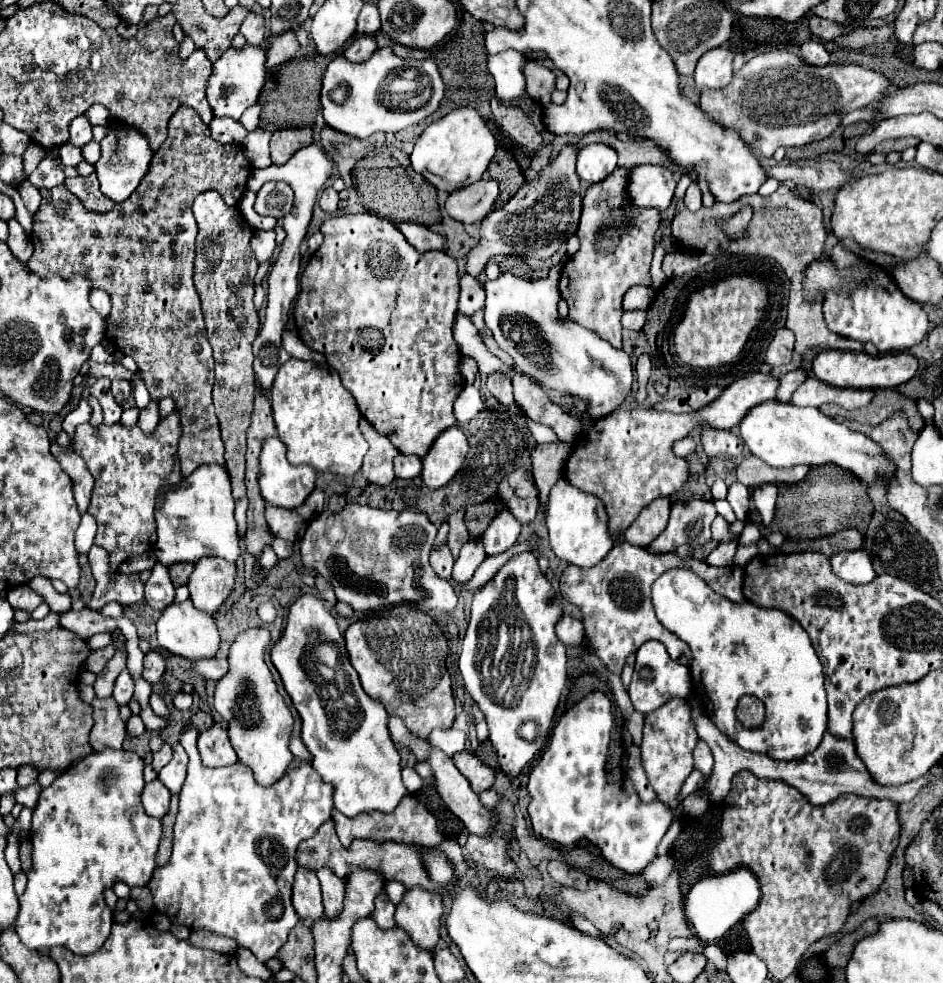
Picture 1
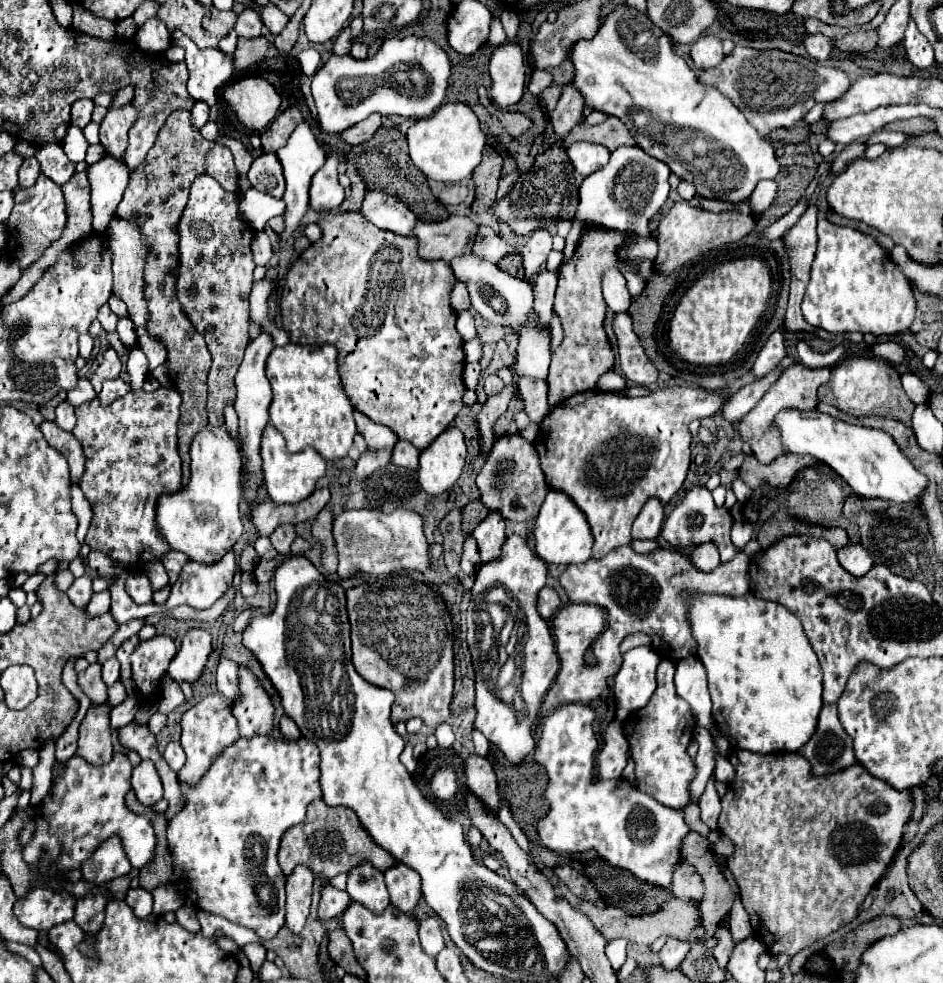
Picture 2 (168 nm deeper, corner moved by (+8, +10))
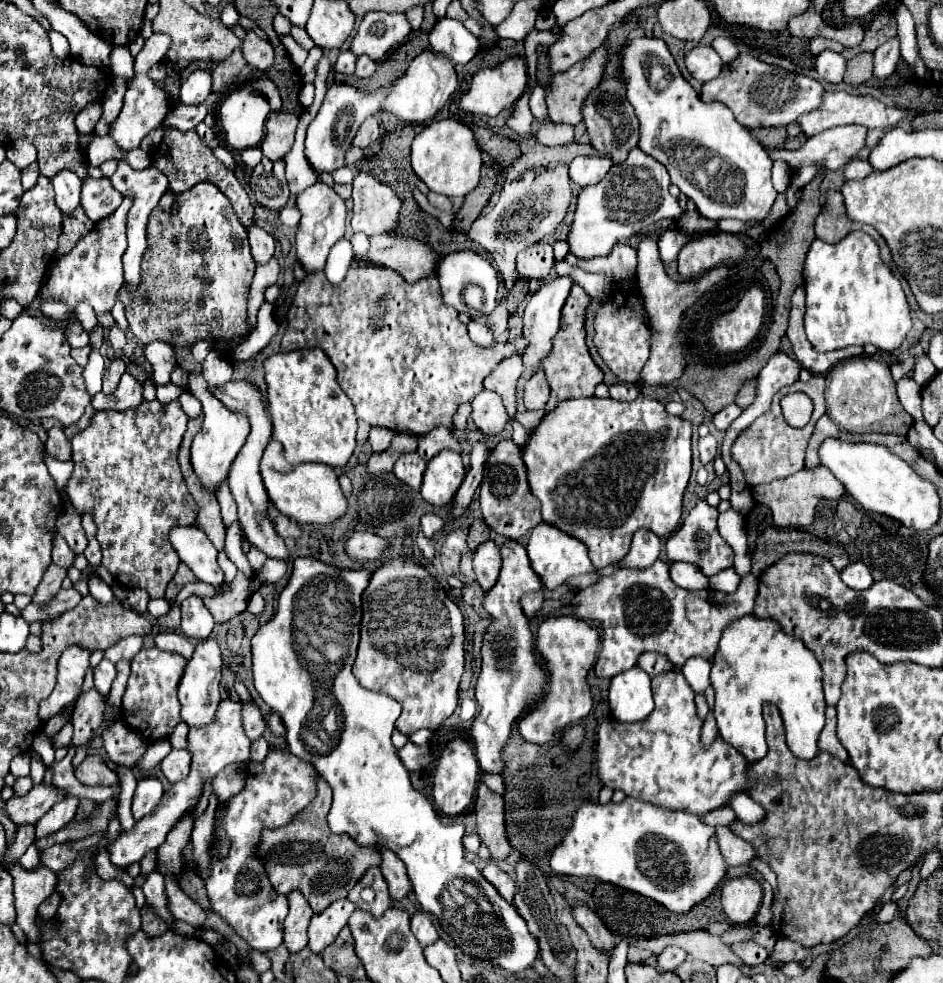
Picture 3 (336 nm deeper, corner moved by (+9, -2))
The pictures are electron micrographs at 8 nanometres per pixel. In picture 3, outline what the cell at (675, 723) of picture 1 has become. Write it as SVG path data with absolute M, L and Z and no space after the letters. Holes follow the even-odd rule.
M678 670L662 672L652 678L652 692L656 708L646 720L636 724L608 720L600 724L596 752L598 752L598 774L602 782L614 790L624 790L624 794L630 798L640 798L654 806L666 806L668 810L684 810L688 814L700 814L700 816L716 810L718 806L728 804L730 794L744 792L748 788L746 780L748 762L744 760L744 756L738 754L720 736L712 742L708 750L700 746L702 720L696 716L694 692L686 684L684 676Z

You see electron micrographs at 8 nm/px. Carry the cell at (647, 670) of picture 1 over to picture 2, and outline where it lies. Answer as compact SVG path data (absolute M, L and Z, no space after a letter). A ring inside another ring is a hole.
M639 646L623 654L623 664L615 674L613 686L619 722L649 702L655 692L655 670L659 662L661 658L649 646Z

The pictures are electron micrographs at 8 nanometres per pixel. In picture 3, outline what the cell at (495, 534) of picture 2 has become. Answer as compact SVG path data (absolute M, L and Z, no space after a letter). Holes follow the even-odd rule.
M486 540L474 550L474 572L478 584L484 590L490 590L496 584L500 566L502 566L500 548L494 540Z

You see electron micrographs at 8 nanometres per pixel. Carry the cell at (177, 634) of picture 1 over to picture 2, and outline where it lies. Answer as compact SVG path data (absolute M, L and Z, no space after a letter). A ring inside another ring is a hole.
M193 628L183 636L181 648L173 662L169 664L169 676L175 682L189 682L195 684L201 680L207 660L213 652L211 646L211 634L203 628Z

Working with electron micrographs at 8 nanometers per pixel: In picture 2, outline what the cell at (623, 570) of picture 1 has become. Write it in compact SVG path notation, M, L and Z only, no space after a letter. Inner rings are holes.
M621 546L613 552L609 552L605 558L591 558L585 564L573 564L561 574L561 586L565 588L567 596L575 604L597 604L607 612L607 630L601 632L601 636L595 642L595 658L597 664L591 666L589 670L597 668L597 674L601 678L615 676L617 670L621 668L619 660L619 644L623 642L625 636L643 632L653 638L653 646L657 648L655 652L661 654L661 658L669 658L671 662L683 660L687 656L693 656L697 652L697 642L691 634L691 626L687 620L687 608L683 602L683 594L723 594L723 596L743 596L749 592L749 558L739 552L731 562L721 564L713 572L699 572L689 564L689 556L681 554L677 550L669 548L655 548L649 554L637 554L631 550L631 546Z

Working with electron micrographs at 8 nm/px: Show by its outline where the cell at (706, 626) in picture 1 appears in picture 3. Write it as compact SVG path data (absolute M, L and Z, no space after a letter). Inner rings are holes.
M746 614L742 618L732 620L722 630L718 650L712 656L710 682L712 682L714 698L716 698L714 716L716 716L716 722L718 722L718 732L724 738L724 742L732 744L740 754L744 754L744 758L750 764L764 758L764 754L768 752L766 738L764 738L766 726L764 726L764 718L762 718L762 706L764 704L776 704L778 706L782 720L784 720L786 744L796 758L810 760L818 754L816 742L818 742L818 736L824 728L824 710L826 710L824 692L822 692L822 670L820 670L820 664L814 658L814 654L808 652L806 646L798 638L784 634L784 630L780 630L778 622L772 622L768 618L766 620L754 618L754 614Z

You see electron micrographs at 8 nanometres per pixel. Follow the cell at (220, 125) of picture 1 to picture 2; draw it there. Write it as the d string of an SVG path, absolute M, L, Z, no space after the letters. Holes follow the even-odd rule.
M197 100L191 108L191 124L195 128L201 128L205 122L207 122L207 116L209 116L209 106L201 100Z

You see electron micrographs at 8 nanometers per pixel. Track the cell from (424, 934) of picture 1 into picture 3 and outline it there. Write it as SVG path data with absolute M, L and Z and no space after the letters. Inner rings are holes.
M380 850L380 852L382 852L380 870L382 870L382 876L388 882L390 898L394 902L400 902L412 892L412 882L406 874L406 866L394 852L390 852L390 850Z

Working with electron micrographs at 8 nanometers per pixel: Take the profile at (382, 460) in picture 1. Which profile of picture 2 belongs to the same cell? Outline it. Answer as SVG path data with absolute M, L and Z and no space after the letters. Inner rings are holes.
M355 414L355 422L357 422L357 430L363 434L369 450L383 450L397 442L397 436L393 434L393 430L373 422L371 418L365 418L365 414Z

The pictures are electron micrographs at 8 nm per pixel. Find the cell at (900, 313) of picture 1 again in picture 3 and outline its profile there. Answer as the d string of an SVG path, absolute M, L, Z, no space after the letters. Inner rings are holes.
M850 232L836 244L816 238L804 264L804 288L806 336L818 352L840 350L854 344L874 344L880 350L892 352L912 328L902 284L882 262L878 244L864 232Z

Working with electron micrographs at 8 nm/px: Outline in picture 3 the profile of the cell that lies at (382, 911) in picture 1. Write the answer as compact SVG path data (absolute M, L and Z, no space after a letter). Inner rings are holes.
M370 868L348 892L348 900L372 916L382 916L392 906L392 900L388 896L388 886L380 868Z

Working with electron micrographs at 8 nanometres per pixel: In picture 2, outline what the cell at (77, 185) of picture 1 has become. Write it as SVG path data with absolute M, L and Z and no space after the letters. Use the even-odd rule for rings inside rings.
M77 172L73 174L73 182L67 182L63 188L65 194L65 210L67 210L67 224L65 224L65 232L59 240L55 240L45 252L43 256L29 268L23 272L21 280L39 280L43 270L47 266L51 266L57 256L69 248L73 242L81 240L81 236L85 238L87 234L91 234L91 206L89 206L89 182L87 182L87 172Z

